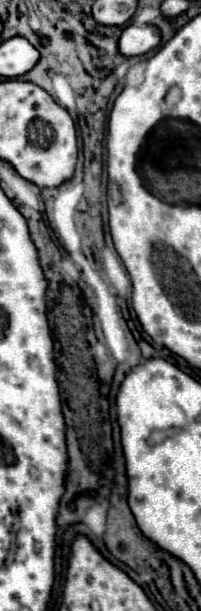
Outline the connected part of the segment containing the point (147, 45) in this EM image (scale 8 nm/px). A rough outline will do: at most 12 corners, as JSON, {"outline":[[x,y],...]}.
{"outline":[[131,24],[119,38],[123,56],[139,56],[161,42],[157,26]]}

